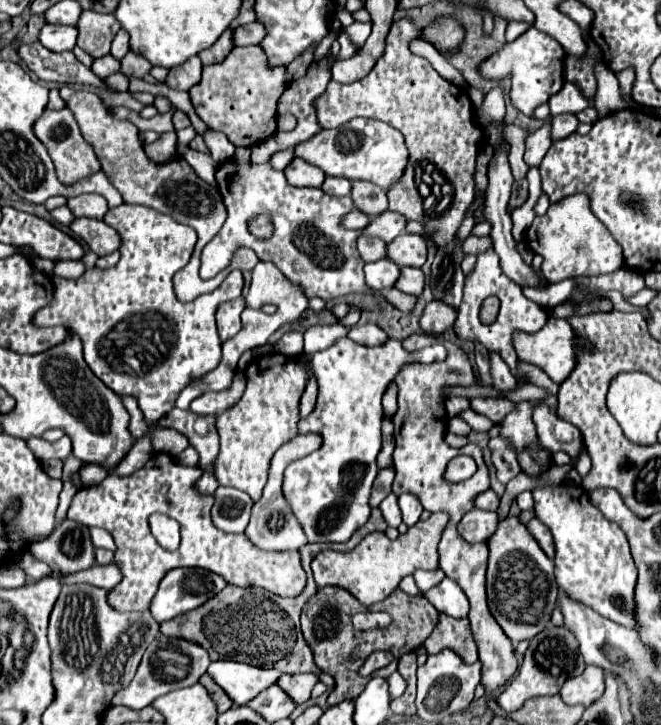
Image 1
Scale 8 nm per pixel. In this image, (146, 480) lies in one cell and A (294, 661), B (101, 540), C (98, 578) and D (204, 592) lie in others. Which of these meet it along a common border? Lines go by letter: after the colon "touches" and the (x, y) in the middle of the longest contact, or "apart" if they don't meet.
A: touches (273, 592)
B: touches (108, 532)
C: touches (122, 574)
D: touches (186, 567)

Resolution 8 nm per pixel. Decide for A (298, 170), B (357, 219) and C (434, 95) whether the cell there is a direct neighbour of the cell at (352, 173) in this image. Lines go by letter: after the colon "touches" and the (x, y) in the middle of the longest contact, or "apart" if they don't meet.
A: touches (312, 164)
B: apart
C: touches (390, 126)

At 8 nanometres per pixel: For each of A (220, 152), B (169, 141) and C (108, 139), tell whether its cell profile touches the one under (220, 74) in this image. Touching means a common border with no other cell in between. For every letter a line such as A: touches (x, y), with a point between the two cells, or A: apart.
A: touches (223, 135)
B: apart
C: apart

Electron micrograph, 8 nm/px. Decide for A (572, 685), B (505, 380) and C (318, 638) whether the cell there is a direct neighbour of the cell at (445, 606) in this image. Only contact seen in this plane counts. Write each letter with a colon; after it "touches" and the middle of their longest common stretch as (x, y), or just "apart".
A: apart
B: apart
C: touches (430, 603)

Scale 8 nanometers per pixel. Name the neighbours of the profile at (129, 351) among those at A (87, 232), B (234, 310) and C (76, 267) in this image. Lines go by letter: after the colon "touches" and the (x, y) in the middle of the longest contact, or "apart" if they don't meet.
A: touches (116, 230)
B: touches (215, 316)
C: touches (69, 278)

